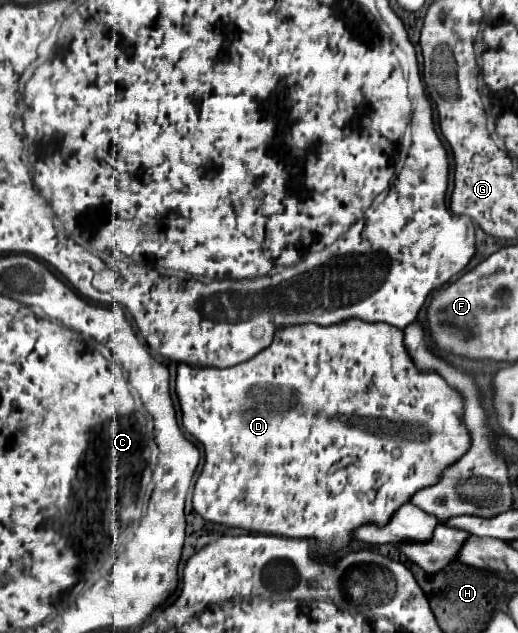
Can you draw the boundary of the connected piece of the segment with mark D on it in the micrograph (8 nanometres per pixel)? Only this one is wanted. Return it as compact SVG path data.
M344 320L342 324L332 324L332 326L318 326L318 324L296 324L296 326L284 326L284 328L278 328L276 330L276 336L272 340L272 344L268 348L264 348L264 352L258 352L252 360L244 362L244 364L236 364L232 368L192 368L190 364L180 364L178 366L178 376L176 376L176 394L178 394L178 402L180 402L180 410L182 410L182 424L184 428L188 430L188 434L192 434L202 446L204 446L204 466L202 466L202 472L194 484L194 496L192 496L192 506L194 510L208 522L214 522L214 524L224 524L224 526L236 526L236 528L246 528L250 532L260 532L260 534L274 534L274 536L282 536L282 538L298 538L298 540L304 540L304 538L312 538L316 540L316 546L314 546L314 552L318 556L328 556L328 554L336 554L338 550L346 548L352 540L354 540L354 530L364 526L364 524L374 524L374 526L384 526L388 524L388 520L394 516L396 508L400 508L400 504L406 504L410 502L410 498L420 492L422 488L428 488L432 484L436 484L440 480L440 476L444 474L444 470L448 466L454 464L454 460L460 460L460 456L464 456L464 450L468 452L470 448L470 432L466 430L466 424L464 424L464 400L460 396L460 392L456 388L450 388L450 384L436 372L424 372L424 370L418 370L416 364L412 362L410 354L406 352L406 346L404 346L404 332L394 328L394 326L388 326L388 324L368 324L368 322L362 322L362 320Z

